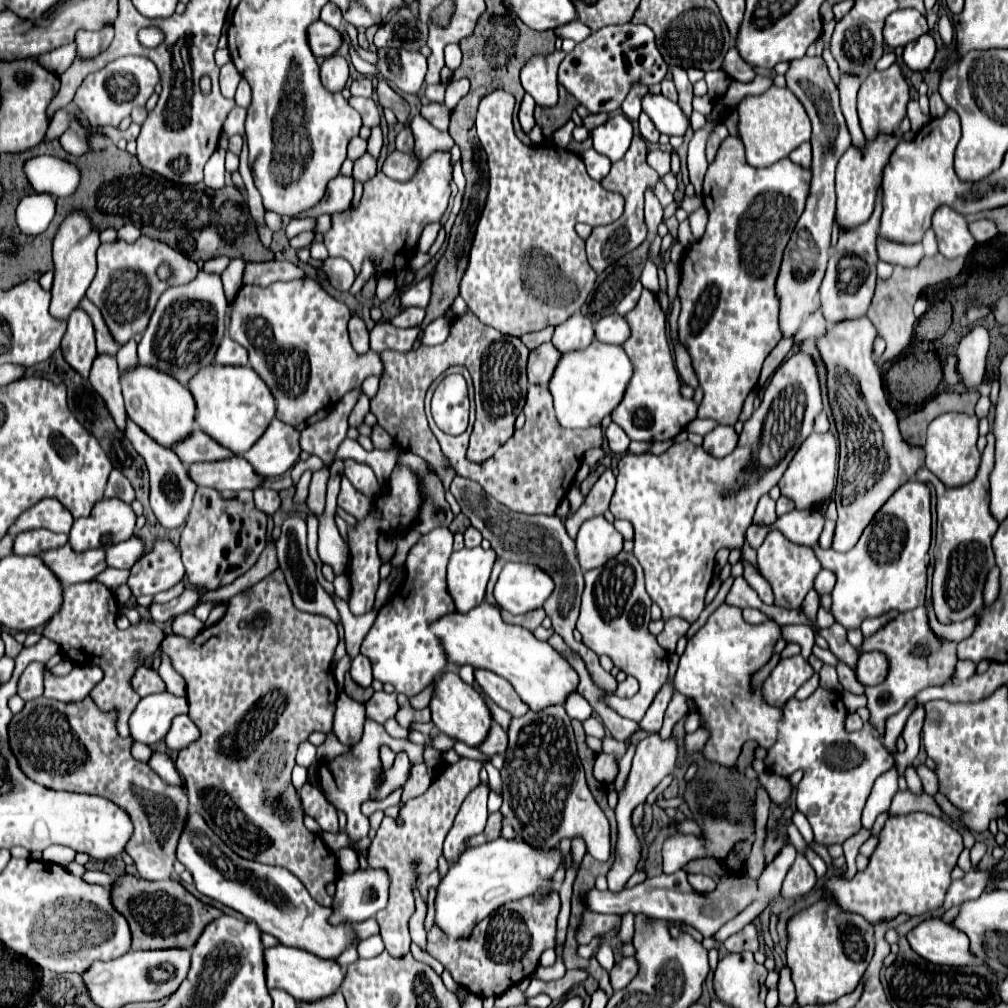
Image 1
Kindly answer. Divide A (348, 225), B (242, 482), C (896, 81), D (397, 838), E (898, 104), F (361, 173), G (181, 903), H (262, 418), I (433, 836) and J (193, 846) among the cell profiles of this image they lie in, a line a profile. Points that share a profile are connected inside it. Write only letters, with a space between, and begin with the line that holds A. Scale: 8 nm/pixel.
A
B
C E
D I
F
G
H
J

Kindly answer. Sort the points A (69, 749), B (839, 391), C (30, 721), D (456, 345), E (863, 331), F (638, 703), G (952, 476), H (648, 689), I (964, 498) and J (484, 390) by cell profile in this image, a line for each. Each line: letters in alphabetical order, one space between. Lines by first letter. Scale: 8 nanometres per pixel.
A C
B E
D J
F H
G
I

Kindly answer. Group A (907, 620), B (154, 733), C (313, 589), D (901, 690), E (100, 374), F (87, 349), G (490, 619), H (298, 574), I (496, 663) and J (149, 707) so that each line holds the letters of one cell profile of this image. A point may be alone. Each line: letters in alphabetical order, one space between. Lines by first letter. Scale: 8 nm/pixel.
A D
B J
C H
E
F
G I

